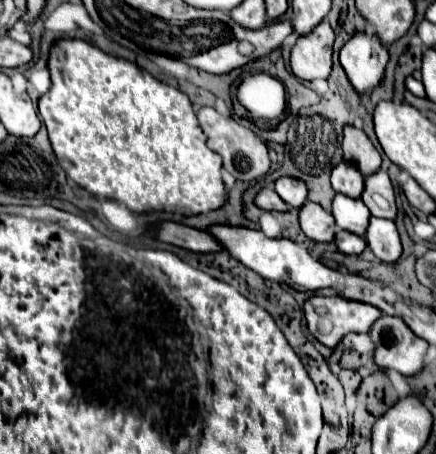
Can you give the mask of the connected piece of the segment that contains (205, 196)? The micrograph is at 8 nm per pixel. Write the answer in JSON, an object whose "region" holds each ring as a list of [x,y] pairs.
{"region":[[[55,40],[49,50],[51,90],[39,98],[39,118],[47,126],[53,152],[79,186],[99,198],[115,198],[133,212],[167,210],[193,216],[219,208],[225,202],[221,180],[221,156],[205,144],[205,132],[197,122],[191,100],[181,90],[153,78],[133,62],[115,58],[87,40]]]}

